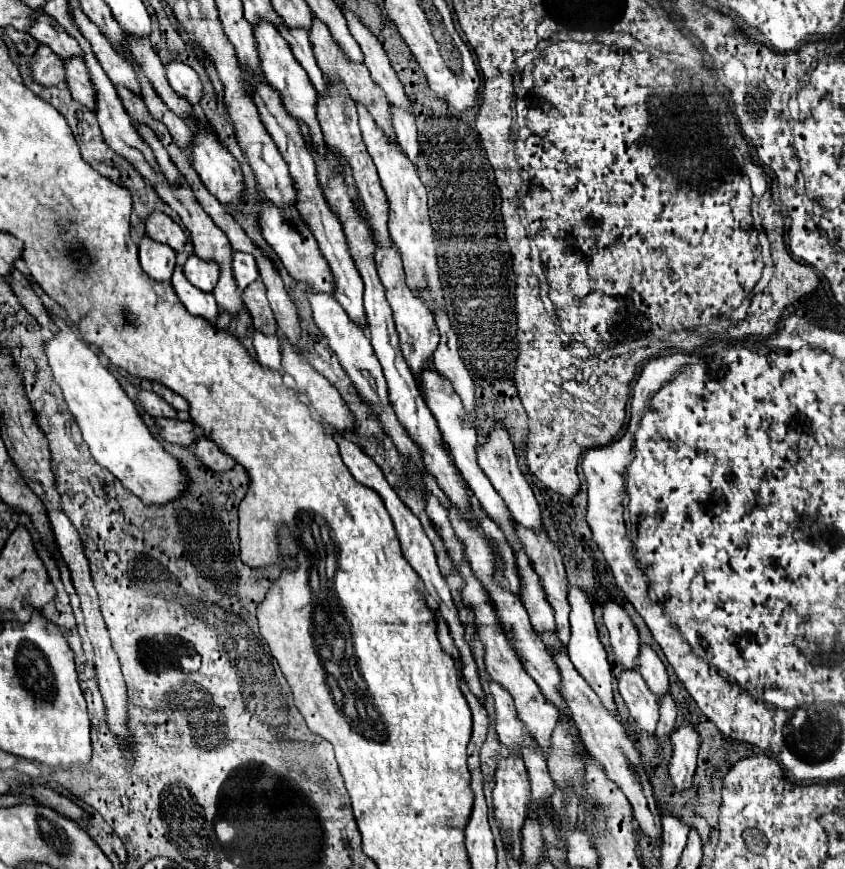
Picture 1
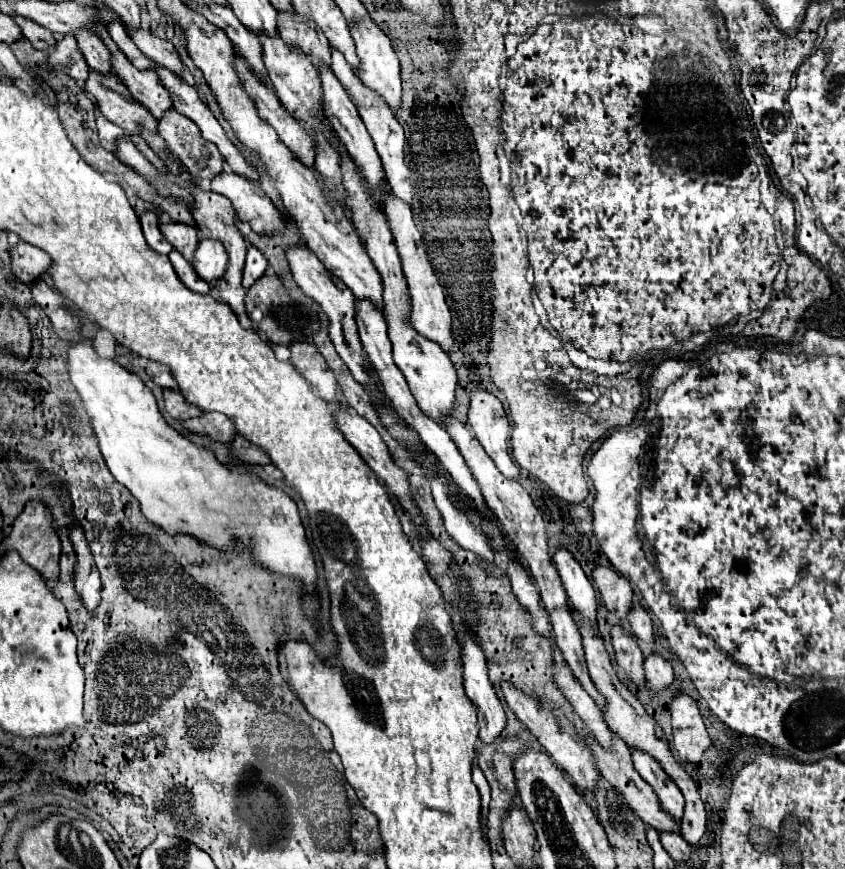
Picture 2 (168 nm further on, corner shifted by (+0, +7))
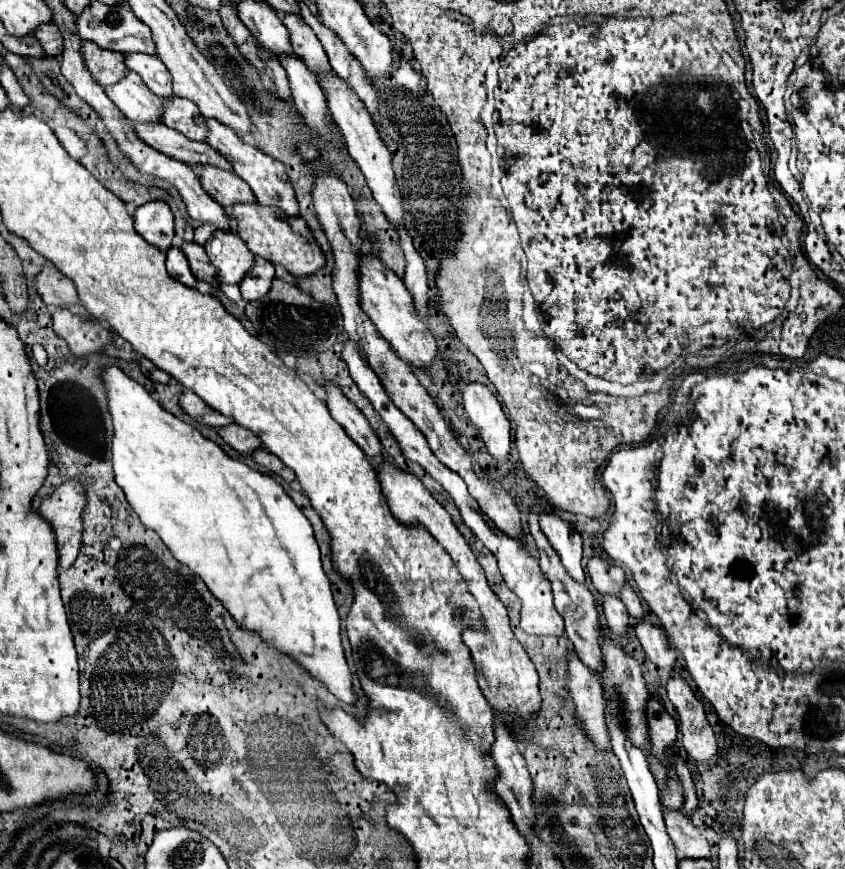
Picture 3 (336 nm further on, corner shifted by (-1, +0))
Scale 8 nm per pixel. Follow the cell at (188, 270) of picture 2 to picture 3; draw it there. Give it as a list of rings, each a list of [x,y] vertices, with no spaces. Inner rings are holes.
[[[171,247],[171,251],[167,251],[167,271],[173,279],[181,281],[187,287],[197,285],[197,279],[193,277],[193,273],[189,269],[189,263],[187,263],[187,259],[185,259],[185,255],[179,247]]]

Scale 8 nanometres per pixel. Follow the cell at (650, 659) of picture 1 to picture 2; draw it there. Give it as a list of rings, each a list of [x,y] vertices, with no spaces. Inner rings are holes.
[[[640,602],[632,604],[628,622],[630,622],[630,632],[638,640],[642,640],[646,646],[652,646],[652,642],[654,642],[654,638],[652,638],[652,620],[650,620],[650,614],[646,612],[646,608]]]

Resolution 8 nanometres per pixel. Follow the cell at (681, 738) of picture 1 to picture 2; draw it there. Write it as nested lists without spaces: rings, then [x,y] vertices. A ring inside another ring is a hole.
[[[676,694],[670,706],[674,750],[682,762],[700,762],[702,754],[712,746],[712,740],[702,722],[698,704],[688,694]]]

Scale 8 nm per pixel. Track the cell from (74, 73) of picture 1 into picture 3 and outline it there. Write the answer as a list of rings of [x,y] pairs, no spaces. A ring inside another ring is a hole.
[[[131,121],[135,133],[139,135],[139,139],[143,139],[145,145],[171,155],[173,159],[197,165],[197,163],[211,163],[223,169],[231,171],[231,165],[227,163],[227,159],[223,159],[223,155],[219,155],[215,149],[207,147],[205,141],[193,141],[185,135],[181,135],[179,131],[169,129],[163,123],[135,123]]]

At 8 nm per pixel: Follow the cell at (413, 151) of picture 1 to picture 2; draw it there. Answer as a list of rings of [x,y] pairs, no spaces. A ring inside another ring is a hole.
[[[366,16],[366,20],[358,20],[358,24],[350,26],[352,38],[356,42],[356,54],[362,60],[362,76],[360,80],[370,86],[372,90],[380,92],[384,96],[384,100],[392,106],[398,108],[400,106],[400,96],[402,96],[402,82],[400,82],[400,62],[396,58],[396,52],[392,50],[390,38],[376,26],[376,22]]]

